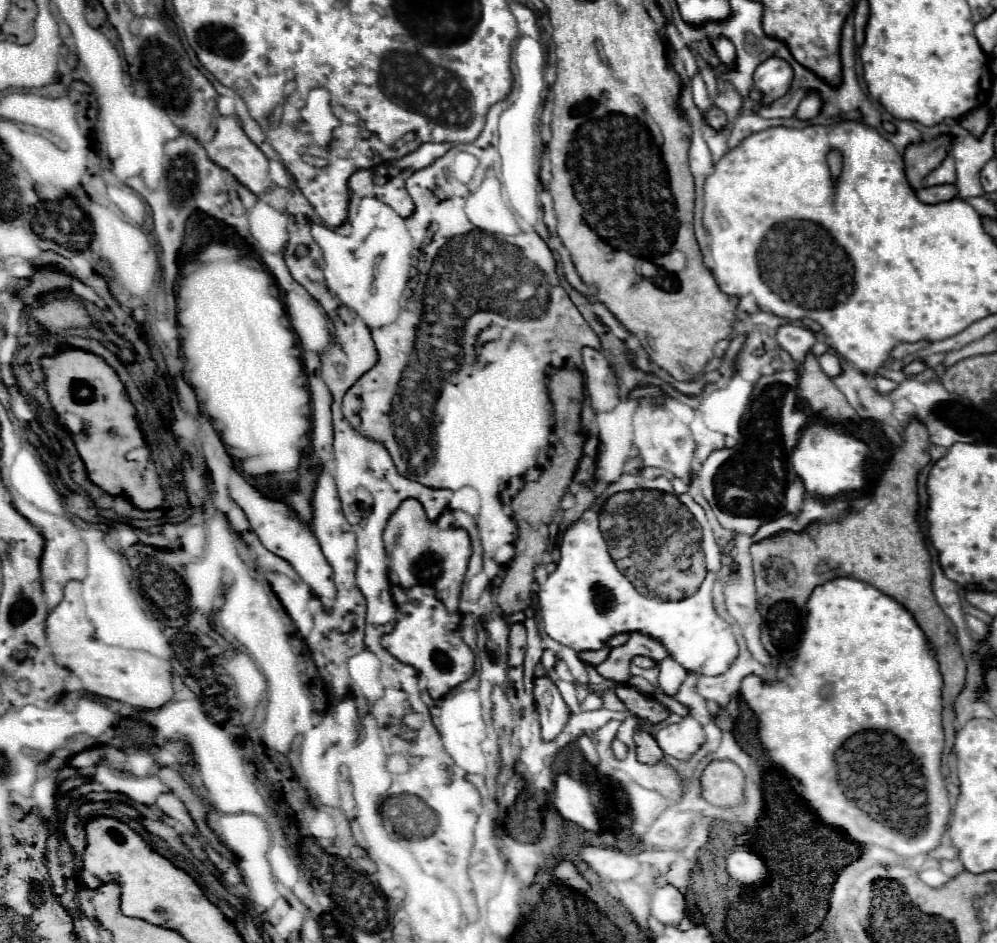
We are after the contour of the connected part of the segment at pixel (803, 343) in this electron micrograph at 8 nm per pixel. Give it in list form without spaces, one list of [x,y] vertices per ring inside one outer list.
[[[786,324],[778,330],[776,334],[778,338],[778,344],[792,356],[794,364],[796,364],[796,372],[800,376],[802,372],[802,362],[806,358],[806,352],[814,346],[816,342],[816,336],[812,330],[808,328],[802,328],[802,326],[792,326],[792,324]]]

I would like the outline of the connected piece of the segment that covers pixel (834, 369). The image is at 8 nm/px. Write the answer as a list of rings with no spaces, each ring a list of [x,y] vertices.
[[[824,354],[818,358],[820,360],[820,366],[822,370],[832,378],[832,376],[838,376],[840,374],[840,360],[836,354]]]

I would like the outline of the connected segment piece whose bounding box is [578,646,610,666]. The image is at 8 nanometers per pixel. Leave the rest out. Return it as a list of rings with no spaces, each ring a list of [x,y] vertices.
[[[604,646],[604,648],[600,648],[600,650],[586,650],[586,652],[582,652],[582,654],[578,654],[584,662],[588,662],[588,664],[600,664],[600,662],[604,662],[606,658],[608,658],[608,654],[610,654],[610,646]]]

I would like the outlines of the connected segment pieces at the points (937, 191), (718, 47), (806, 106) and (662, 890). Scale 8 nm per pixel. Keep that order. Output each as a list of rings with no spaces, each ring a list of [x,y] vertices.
[[[955,185],[932,186],[932,188],[922,188],[916,192],[916,196],[924,204],[938,204],[938,202],[948,202],[958,196],[958,188]]]
[[[720,38],[720,40],[716,40],[716,42],[714,42],[714,50],[716,50],[716,54],[718,54],[720,62],[722,62],[728,70],[734,70],[734,66],[736,66],[734,44],[732,44],[730,40],[726,40],[726,38]]]
[[[808,94],[808,98],[804,98],[800,102],[800,106],[796,110],[796,118],[798,120],[812,120],[820,112],[820,106],[822,106],[822,102],[820,102],[818,94]]]
[[[664,884],[656,888],[654,898],[652,898],[652,916],[656,916],[664,924],[678,922],[684,912],[684,894],[672,886]]]

